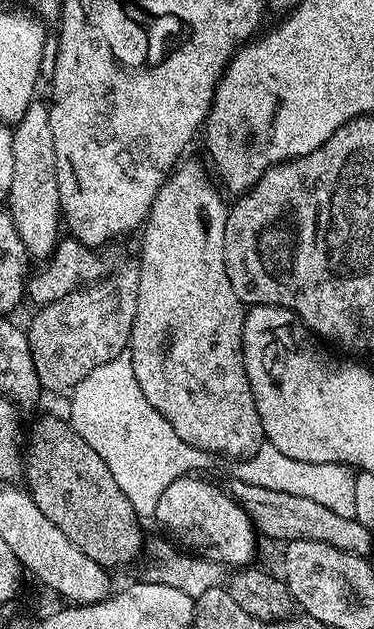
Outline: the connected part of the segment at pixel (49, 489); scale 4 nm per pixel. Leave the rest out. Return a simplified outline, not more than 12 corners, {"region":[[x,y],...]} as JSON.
{"region":[[64,418],[25,449],[26,492],[114,571],[145,549],[141,517]]}

